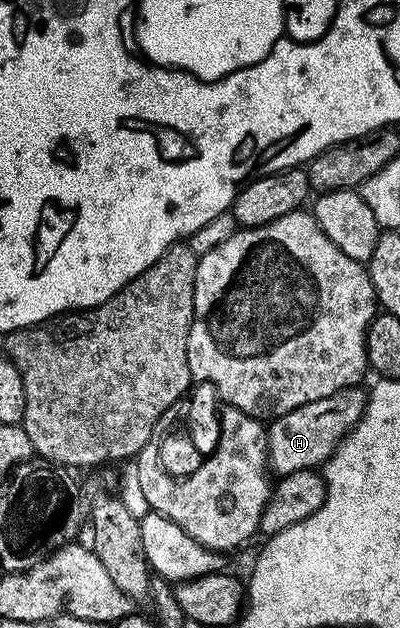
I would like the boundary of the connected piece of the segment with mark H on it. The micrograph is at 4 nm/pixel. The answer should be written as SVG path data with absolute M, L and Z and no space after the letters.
M363 387L347 388L330 398L306 402L290 414L282 414L267 425L268 466L277 477L294 474L294 470L319 469L324 466L340 443L362 418L366 403Z

